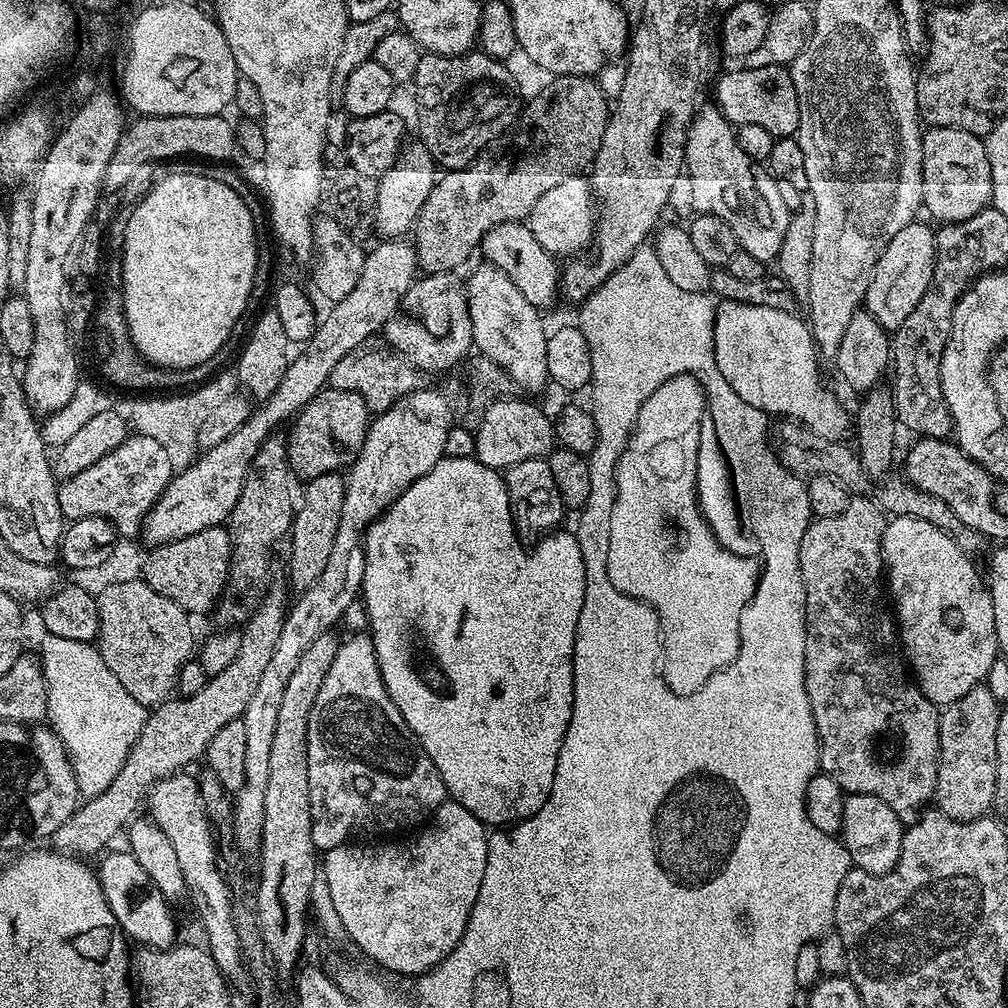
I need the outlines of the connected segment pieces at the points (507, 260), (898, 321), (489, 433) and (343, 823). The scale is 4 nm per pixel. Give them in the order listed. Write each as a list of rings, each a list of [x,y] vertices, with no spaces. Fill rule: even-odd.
[[[515,220],[502,226],[494,226],[494,230],[484,235],[479,251],[484,252],[483,259],[487,263],[502,270],[502,274],[506,274],[506,278],[510,278],[510,282],[514,282],[514,286],[522,290],[522,298],[526,298],[526,302],[530,302],[535,308],[547,310],[552,299],[557,299],[561,273],[557,257],[539,244],[538,238],[534,238],[527,223]]]
[[[913,222],[902,226],[894,238],[882,250],[876,267],[870,276],[870,286],[864,295],[863,307],[880,325],[894,330],[906,322],[914,306],[922,302],[922,294],[926,294],[926,286],[930,286],[930,278],[936,265],[936,233],[930,227]]]
[[[505,398],[495,400],[483,409],[480,425],[475,425],[476,454],[474,459],[488,468],[503,470],[518,462],[547,457],[556,444],[556,430],[551,415],[547,416],[536,404],[528,400]]]
[[[352,634],[347,639],[341,643],[338,654],[334,654],[334,662],[326,674],[326,682],[322,682],[322,690],[318,690],[318,698],[314,702],[314,710],[310,710],[310,722],[308,723],[310,814],[312,815],[314,846],[317,850],[327,850],[339,844],[347,844],[353,838],[380,838],[383,837],[380,836],[383,832],[400,832],[403,828],[412,827],[415,829],[431,818],[438,810],[438,806],[446,799],[444,783],[434,766],[434,762],[430,762],[430,754],[426,754],[426,750],[422,750],[422,746],[416,740],[416,735],[412,733],[410,726],[406,726],[406,718],[402,718],[398,706],[394,706],[394,702],[382,682],[382,674],[378,666],[378,658],[374,652],[374,642],[371,635]]]

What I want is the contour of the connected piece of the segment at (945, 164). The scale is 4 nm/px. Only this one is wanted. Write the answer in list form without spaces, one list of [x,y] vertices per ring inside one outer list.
[[[928,128],[922,136],[923,207],[936,222],[953,224],[974,218],[992,203],[992,175],[988,145],[966,130]]]

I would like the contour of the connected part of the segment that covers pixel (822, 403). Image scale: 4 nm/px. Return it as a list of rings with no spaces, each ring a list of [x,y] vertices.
[[[720,300],[716,310],[716,321],[714,322],[714,358],[716,359],[716,368],[722,370],[722,378],[726,378],[726,382],[730,382],[730,390],[734,390],[734,394],[738,394],[738,398],[742,398],[742,402],[750,402],[750,406],[754,406],[758,410],[767,412],[776,418],[787,418],[796,420],[800,424],[806,425],[810,430],[814,430],[814,434],[818,434],[818,438],[826,438],[827,440],[843,441],[844,436],[850,432],[850,412],[844,409],[844,404],[820,381],[820,368],[816,365],[818,361],[818,353],[816,344],[812,341],[812,329],[803,319],[799,320],[796,312],[783,312],[782,310],[770,310],[770,306],[750,306],[742,302],[734,302],[733,300]]]

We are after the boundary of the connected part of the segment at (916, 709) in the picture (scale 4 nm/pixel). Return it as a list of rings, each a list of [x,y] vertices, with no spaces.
[[[849,499],[846,510],[842,514],[834,514],[834,518],[815,517],[809,523],[806,534],[800,539],[798,562],[802,570],[802,586],[806,590],[806,654],[804,655],[804,669],[806,670],[806,694],[810,698],[810,710],[814,714],[814,726],[820,743],[820,772],[834,778],[838,786],[845,793],[858,795],[874,795],[882,799],[887,806],[897,812],[903,822],[917,819],[915,808],[923,809],[924,803],[931,801],[936,794],[936,775],[940,761],[940,714],[941,709],[928,701],[926,694],[914,683],[909,669],[906,667],[905,657],[902,655],[901,645],[898,643],[898,625],[890,611],[889,601],[886,599],[886,569],[882,554],[882,538],[886,523],[885,513],[875,499]]]

